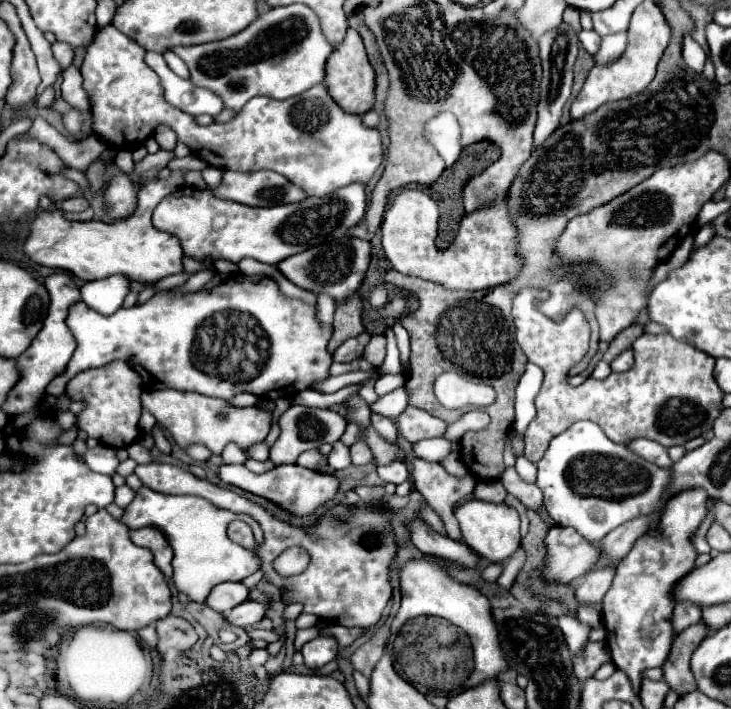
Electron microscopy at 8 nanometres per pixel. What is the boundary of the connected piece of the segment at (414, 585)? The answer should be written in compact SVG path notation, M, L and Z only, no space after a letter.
M413 559L407 561L405 567L401 569L401 607L397 611L397 615L392 620L390 626L390 637L388 643L392 643L401 629L401 625L407 619L419 617L419 615L437 615L443 617L447 621L451 621L457 627L463 627L463 631L467 631L471 645L473 645L473 673L469 675L465 687L477 687L489 679L497 679L501 673L505 673L509 669L507 657L503 655L501 649L501 641L497 635L497 627L495 621L491 617L491 603L487 601L485 595L481 595L477 589L463 585L455 579L451 579L437 563L427 561L427 559Z

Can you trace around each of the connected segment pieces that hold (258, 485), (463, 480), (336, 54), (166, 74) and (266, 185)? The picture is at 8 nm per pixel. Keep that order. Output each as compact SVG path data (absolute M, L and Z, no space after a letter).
M221 465L219 467L219 479L223 483L235 485L243 491L253 493L253 495L265 497L265 499L289 509L289 513L295 513L295 515L313 513L317 507L331 501L333 495L337 493L337 487L339 487L339 481L333 479L331 475L325 475L319 471L309 471L309 469L303 469L299 465L279 465L279 467L273 467L271 471L267 471L263 475L251 473L249 469L245 469L245 465Z
M419 457L405 459L409 463L415 489L425 497L427 505L443 519L445 531L451 539L459 539L459 525L453 521L453 505L465 495L473 493L475 479L471 473L465 477L449 475L439 463L431 463Z
M349 29L345 39L333 47L333 53L327 59L323 83L325 83L331 99L335 99L335 103L339 103L339 107L343 107L343 111L347 111L347 113L363 115L373 107L375 71L367 59L363 41L355 29Z
M147 53L145 55L145 63L159 75L161 79L161 87L165 91L165 99L189 113L189 115L203 115L203 113L209 113L209 115L219 115L223 111L223 101L213 93L213 91L207 91L207 89L201 89L201 87L195 87L193 83L189 83L189 79L183 79L179 75L175 75L169 65L165 63L163 55L161 53Z
M225 171L221 185L211 191L221 199L231 199L251 207L273 207L307 199L307 193L301 187L275 171Z

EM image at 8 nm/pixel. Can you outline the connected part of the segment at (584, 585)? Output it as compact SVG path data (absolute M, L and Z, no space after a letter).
M603 567L603 569L595 569L595 571L587 573L575 589L577 605L589 605L591 607L591 605L601 603L603 595L611 587L613 573L615 573L613 567Z

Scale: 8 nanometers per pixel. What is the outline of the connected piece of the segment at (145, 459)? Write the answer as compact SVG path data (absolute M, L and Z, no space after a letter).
M135 441L135 443L131 443L131 445L127 447L127 451L129 451L129 457L131 457L131 459L135 459L137 463L149 463L149 461L151 461L149 449L145 449L143 445L139 445L137 441Z

